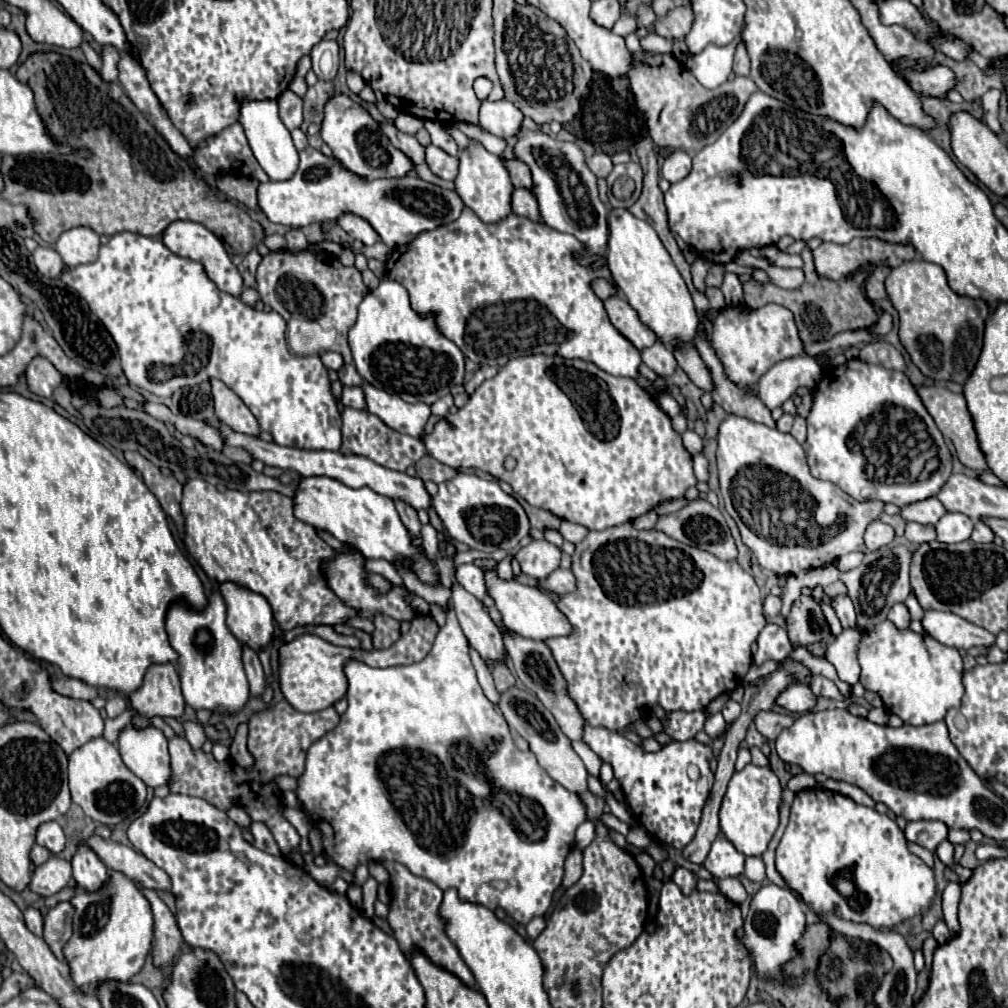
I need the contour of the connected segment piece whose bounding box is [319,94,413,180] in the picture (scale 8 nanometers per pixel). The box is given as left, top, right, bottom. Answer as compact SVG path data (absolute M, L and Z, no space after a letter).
M333 94L323 108L321 122L321 138L333 150L333 156L353 174L363 176L365 180L375 178L401 178L409 170L413 170L411 160L397 150L389 138L383 134L381 126L371 118L371 114L353 102L347 94Z

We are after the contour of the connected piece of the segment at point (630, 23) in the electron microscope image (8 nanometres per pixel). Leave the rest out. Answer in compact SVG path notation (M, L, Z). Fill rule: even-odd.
M621 16L621 18L615 22L615 26L611 28L611 32L619 34L619 36L627 36L629 32L635 32L635 28L637 28L637 20L635 20L635 18L631 18L631 16Z

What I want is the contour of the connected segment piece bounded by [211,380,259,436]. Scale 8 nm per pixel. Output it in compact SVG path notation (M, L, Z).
M211 380L211 392L215 402L215 414L223 424L231 426L235 432L259 436L259 424L255 416L231 388L227 388L221 380Z

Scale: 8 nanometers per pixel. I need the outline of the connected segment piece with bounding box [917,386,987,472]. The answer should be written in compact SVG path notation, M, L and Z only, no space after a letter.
M919 386L917 388L919 392L919 398L921 402L925 404L927 412L933 416L937 428L941 430L941 434L945 438L949 438L957 450L957 458L961 464L965 464L967 468L973 468L973 470L987 470L987 464L985 464L985 456L983 452L979 450L979 444L977 444L977 434L975 434L975 428L973 428L973 420L971 420L971 414L967 410L967 404L965 404L965 398L961 394L955 394L951 390L947 390L945 386Z

